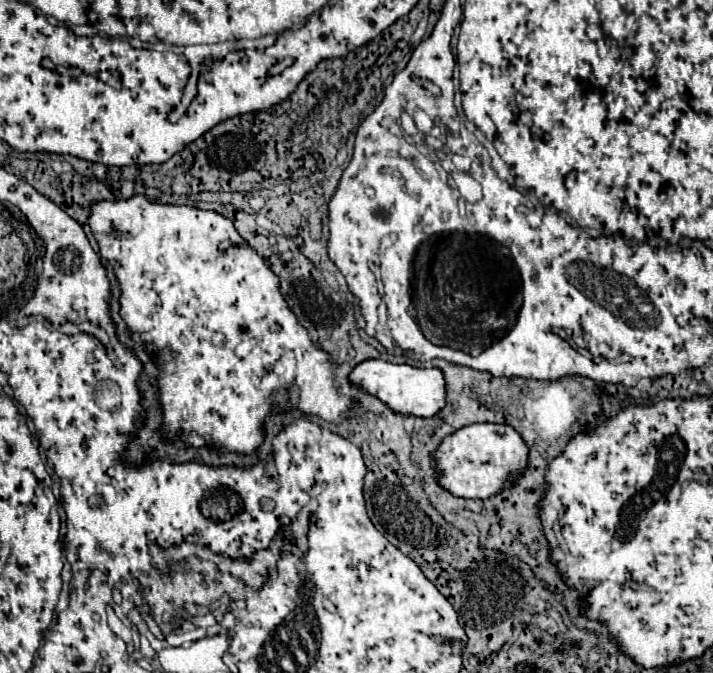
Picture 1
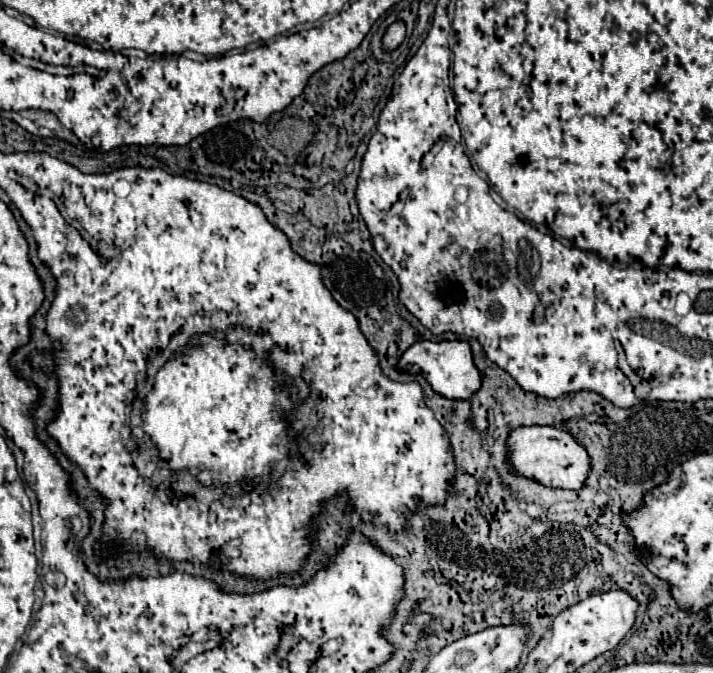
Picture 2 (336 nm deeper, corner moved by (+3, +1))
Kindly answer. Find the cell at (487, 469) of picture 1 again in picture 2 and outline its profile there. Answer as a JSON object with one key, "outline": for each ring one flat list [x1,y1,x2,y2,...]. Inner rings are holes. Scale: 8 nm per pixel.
{"outline":[[528,426,516,428,508,438,510,462,520,476,532,478,550,488,570,488,580,490,586,484,586,476,590,474,590,456,582,444,570,436,570,432,554,428,554,426]]}

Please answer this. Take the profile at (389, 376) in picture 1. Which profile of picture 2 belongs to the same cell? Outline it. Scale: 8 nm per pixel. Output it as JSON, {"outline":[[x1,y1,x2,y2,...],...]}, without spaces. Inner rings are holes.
{"outline":[[418,340,414,346,410,346,404,356,398,362,400,370,408,370,412,374,424,374,424,378,432,384,434,392,446,396,446,398,458,398,468,400,478,392,482,386,482,376,472,360,470,344,464,340,442,340,442,342,430,342,430,340]]}

